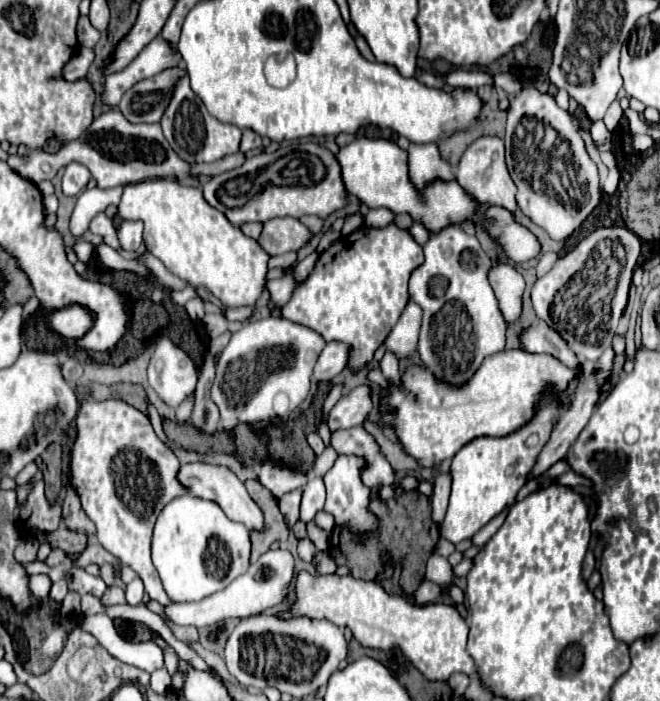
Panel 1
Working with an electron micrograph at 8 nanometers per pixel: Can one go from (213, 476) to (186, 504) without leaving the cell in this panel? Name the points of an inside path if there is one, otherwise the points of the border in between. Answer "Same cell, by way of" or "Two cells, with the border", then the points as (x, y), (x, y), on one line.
Two cells, with the border (189, 493), (201, 499), (215, 501), (229, 519), (242, 523), (250, 532)

